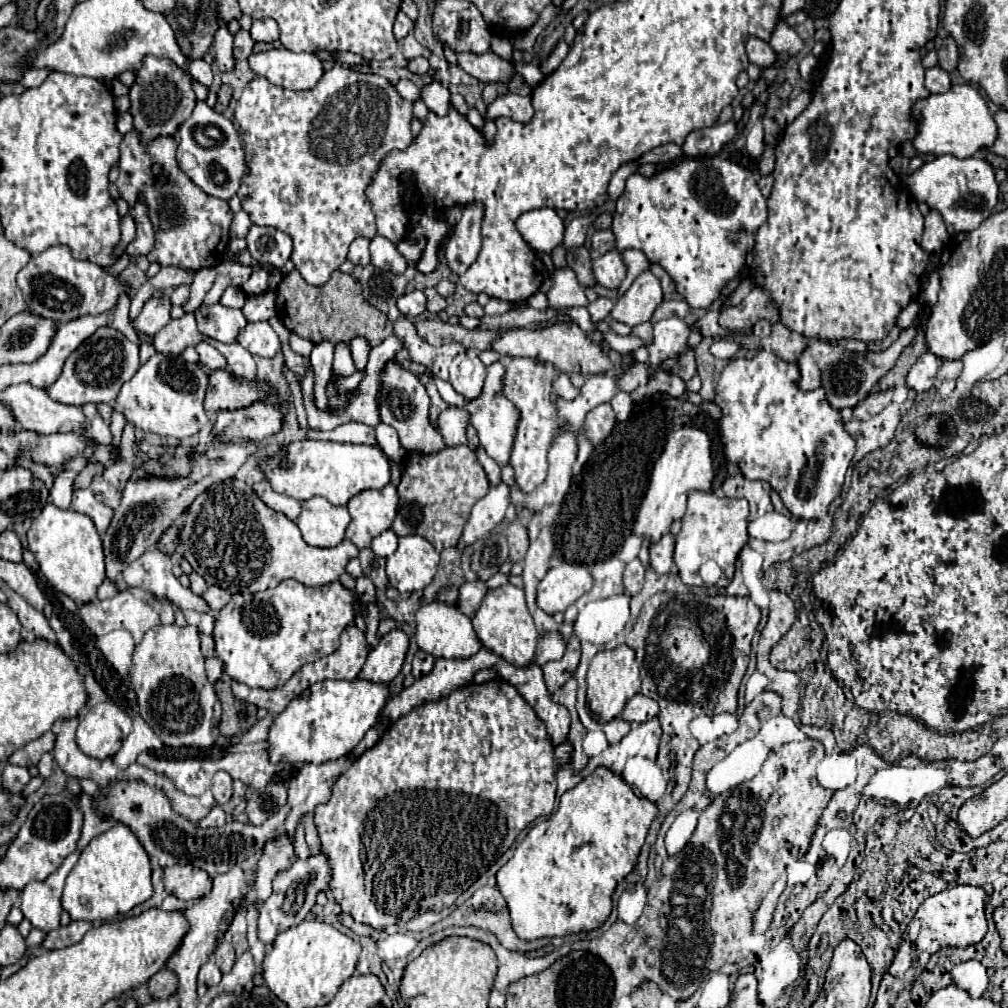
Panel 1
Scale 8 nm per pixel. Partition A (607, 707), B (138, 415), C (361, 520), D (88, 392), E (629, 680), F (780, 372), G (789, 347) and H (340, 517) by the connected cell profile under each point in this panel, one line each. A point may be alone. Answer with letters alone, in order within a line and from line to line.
A E
B
C
D
F
G
H

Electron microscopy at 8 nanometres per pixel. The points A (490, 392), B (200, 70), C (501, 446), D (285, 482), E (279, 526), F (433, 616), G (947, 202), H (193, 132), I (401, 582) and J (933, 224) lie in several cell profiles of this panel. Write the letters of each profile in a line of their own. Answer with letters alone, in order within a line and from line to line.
A C
B
D
E
F
G
H
I
J

